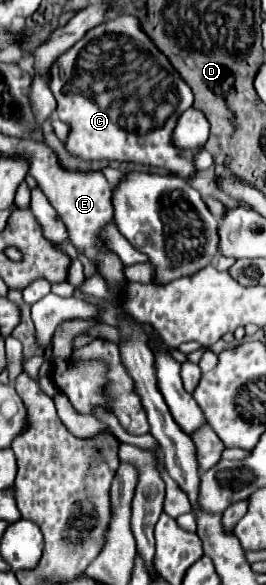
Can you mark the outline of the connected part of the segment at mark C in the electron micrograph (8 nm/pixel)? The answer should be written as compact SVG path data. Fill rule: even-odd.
M118 16L102 22L100 26L88 30L88 34L84 34L84 38L78 40L76 46L62 58L68 60L58 60L60 70L54 70L52 74L50 90L58 102L56 116L72 126L66 140L66 148L72 154L82 156L84 160L124 160L164 168L186 180L196 172L192 158L200 150L176 150L170 142L180 114L194 102L192 90L188 84L184 84L180 74L172 70L172 64L164 60L164 54L152 46L148 36L140 30L140 22L136 22L136 18Z

